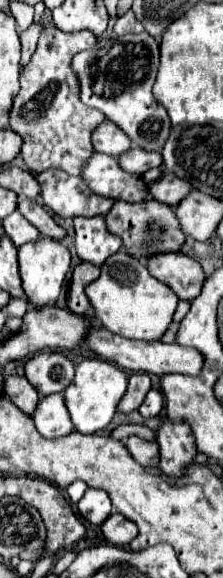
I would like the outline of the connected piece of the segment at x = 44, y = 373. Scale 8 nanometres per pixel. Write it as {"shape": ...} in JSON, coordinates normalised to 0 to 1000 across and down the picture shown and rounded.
{"shape":[[[166,609],[148,619],[121,623],[112,630],[112,651],[139,661],[139,668],[184,682],[184,685],[220,685],[247,682],[256,675],[291,675],[318,661],[327,661],[327,647],[336,647],[336,630],[274,609]]]}

